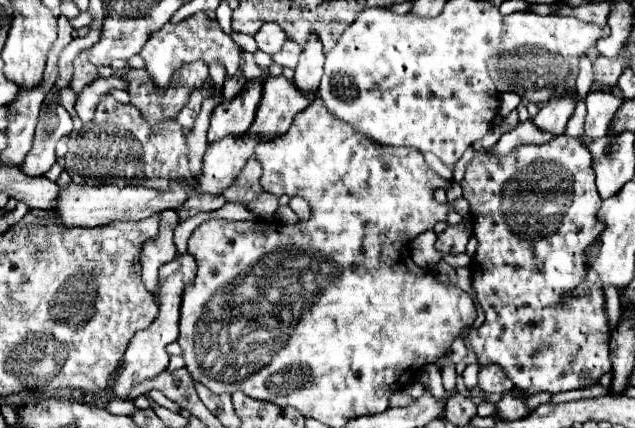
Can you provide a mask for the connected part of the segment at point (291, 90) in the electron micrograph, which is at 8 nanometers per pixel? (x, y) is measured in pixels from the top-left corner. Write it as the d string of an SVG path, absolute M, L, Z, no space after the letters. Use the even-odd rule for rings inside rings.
M270 76L264 82L262 102L248 132L260 132L260 136L268 138L282 136L284 132L288 132L296 114L306 110L312 100L314 96L306 96L304 92L300 92L294 80L288 80L284 76Z

